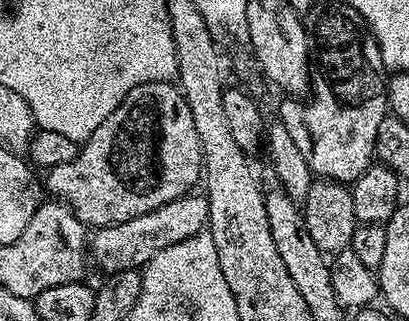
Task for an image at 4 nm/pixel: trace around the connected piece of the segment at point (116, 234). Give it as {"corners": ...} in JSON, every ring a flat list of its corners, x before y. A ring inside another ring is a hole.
{"corners":[[186,193,159,209,151,209,151,213,143,213,143,217,135,217,119,225,96,228,88,240,87,251,92,262,94,259,105,273,141,269,163,249,206,230,208,221,209,202,205,200,204,194]]}

